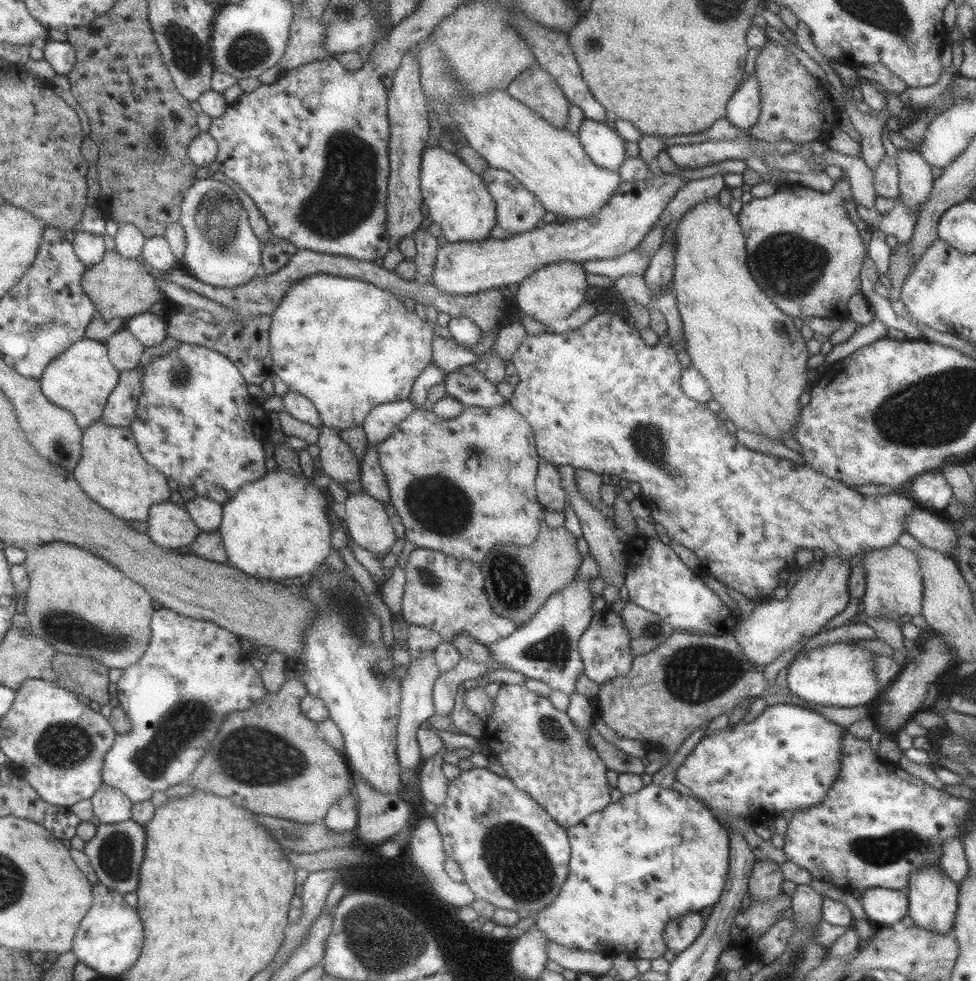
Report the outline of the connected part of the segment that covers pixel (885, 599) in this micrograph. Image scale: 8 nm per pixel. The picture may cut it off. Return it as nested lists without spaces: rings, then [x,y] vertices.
[[[895,544],[885,549],[873,549],[867,552],[859,563],[865,567],[865,588],[861,598],[865,616],[881,617],[885,612],[908,614],[911,617],[921,614],[923,584],[921,584],[917,555],[913,551]]]

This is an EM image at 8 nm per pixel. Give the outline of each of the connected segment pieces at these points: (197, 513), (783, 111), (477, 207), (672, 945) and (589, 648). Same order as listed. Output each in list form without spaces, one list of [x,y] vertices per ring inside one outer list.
[[[196,495],[183,504],[197,526],[199,533],[214,532],[218,530],[222,519],[222,505],[211,498]]]
[[[772,40],[761,48],[754,61],[754,72],[757,74],[759,84],[759,98],[761,98],[760,113],[757,122],[748,128],[753,138],[765,143],[789,141],[790,143],[805,144],[835,126],[837,108],[831,104],[831,98],[824,86],[816,77],[813,77],[805,67],[791,54],[783,44]]]
[[[439,146],[424,148],[420,162],[420,193],[427,206],[429,220],[442,230],[447,242],[471,242],[489,239],[489,232],[495,226],[495,203],[480,175],[475,174],[457,155]]]
[[[690,912],[671,919],[663,929],[665,948],[675,955],[679,954],[679,951],[685,950],[701,934],[703,924],[705,919],[701,917],[700,912]]]
[[[606,606],[592,613],[589,626],[579,637],[578,653],[583,664],[583,676],[587,676],[595,684],[603,684],[615,676],[627,674],[634,656],[629,649],[629,631],[625,629],[619,614],[615,614]]]

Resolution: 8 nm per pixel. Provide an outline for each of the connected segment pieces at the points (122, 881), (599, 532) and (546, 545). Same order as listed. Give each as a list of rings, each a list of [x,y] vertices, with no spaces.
[[[129,819],[117,824],[99,823],[93,838],[85,842],[82,851],[95,871],[98,883],[123,895],[136,891],[139,868],[145,852],[145,827]]]
[[[557,465],[558,472],[561,474],[561,488],[565,490],[567,494],[567,500],[569,500],[569,506],[571,510],[575,512],[580,522],[581,532],[583,533],[583,539],[587,542],[588,554],[593,556],[597,566],[599,567],[598,575],[603,579],[605,584],[611,584],[616,588],[619,588],[623,584],[626,571],[626,552],[627,545],[620,543],[618,536],[614,534],[613,520],[609,517],[605,517],[605,514],[595,509],[591,503],[587,503],[587,499],[583,498],[583,495],[577,491],[575,487],[575,481],[573,481],[574,468],[569,465]]]
[[[541,519],[538,534],[532,544],[495,545],[483,557],[480,564],[483,572],[483,590],[491,611],[521,626],[543,606],[549,595],[573,581],[581,561],[575,536],[565,527],[551,528]]]

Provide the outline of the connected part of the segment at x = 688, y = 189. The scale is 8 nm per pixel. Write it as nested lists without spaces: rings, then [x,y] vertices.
[[[721,173],[707,178],[688,180],[675,192],[675,196],[667,202],[667,206],[661,210],[655,226],[662,224],[667,226],[671,220],[680,218],[697,202],[703,202],[703,200],[709,200],[709,198],[717,196],[723,186],[723,175]]]

